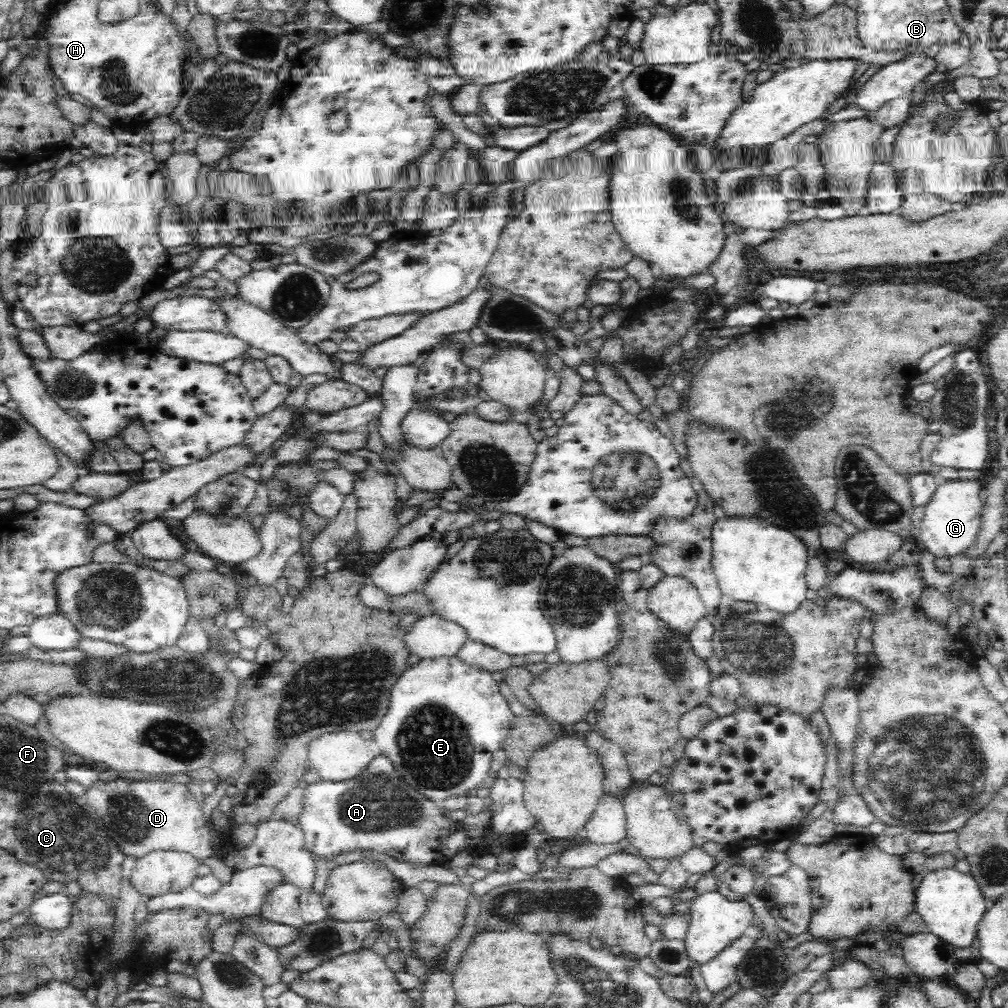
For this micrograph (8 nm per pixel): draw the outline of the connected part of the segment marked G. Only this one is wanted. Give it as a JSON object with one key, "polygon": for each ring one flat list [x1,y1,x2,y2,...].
{"polygon":[[943,480,938,486,934,496,924,506,923,518,919,524,919,538,930,554,938,558,942,556,954,558,960,554,969,554,970,550,974,549,982,522,983,504,978,496,983,487,982,480,980,482]]}

